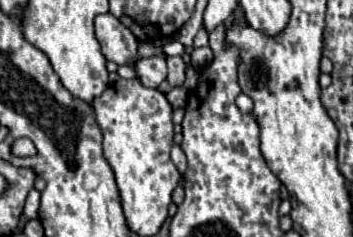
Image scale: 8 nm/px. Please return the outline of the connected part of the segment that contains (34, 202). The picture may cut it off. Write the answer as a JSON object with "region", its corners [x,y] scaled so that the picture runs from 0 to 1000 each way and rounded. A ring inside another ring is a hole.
{"region":[[[91,797],[79,814],[79,840],[74,840],[74,865],[68,865],[68,907],[79,924],[108,924],[108,882],[113,882],[113,806]]]}

